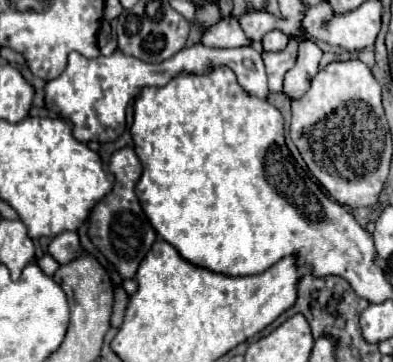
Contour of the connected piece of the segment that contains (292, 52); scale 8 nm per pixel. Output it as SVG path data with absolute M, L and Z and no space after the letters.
M289 38L289 44L285 50L281 52L263 52L263 60L265 60L265 68L267 68L267 76L269 76L269 90L271 92L281 92L283 90L283 76L287 70L293 68L295 60L297 60L297 46L303 42L305 38Z

